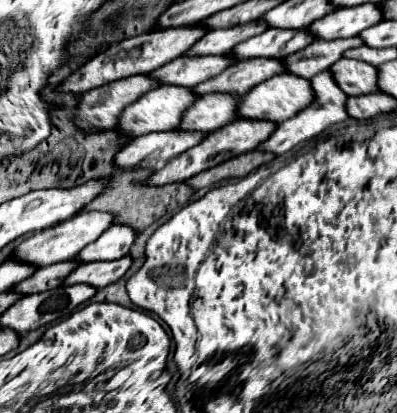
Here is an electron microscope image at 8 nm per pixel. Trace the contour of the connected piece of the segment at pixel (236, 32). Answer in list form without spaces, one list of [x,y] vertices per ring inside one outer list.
[[[253,20],[247,24],[237,24],[233,28],[223,28],[223,30],[209,30],[195,46],[189,50],[193,56],[201,54],[227,54],[235,48],[235,44],[249,40],[251,36],[263,32],[267,24],[263,20]]]

